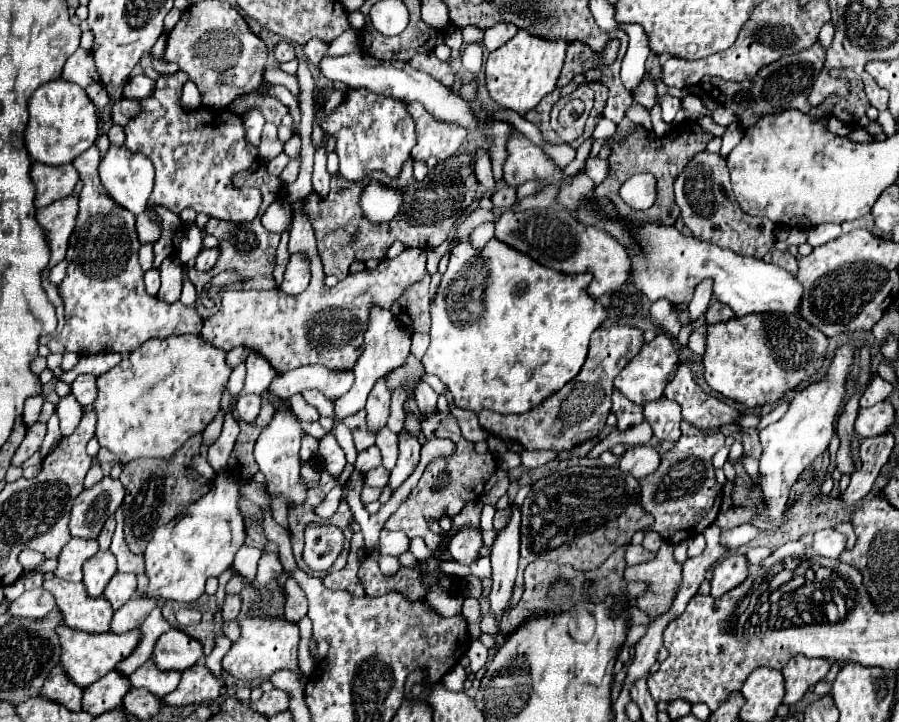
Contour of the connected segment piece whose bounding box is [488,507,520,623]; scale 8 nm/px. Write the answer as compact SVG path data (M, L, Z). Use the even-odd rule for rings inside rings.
M512 507L512 517L506 529L502 529L494 541L494 547L490 551L492 559L492 591L490 591L490 605L496 613L496 621L500 623L506 607L512 599L512 589L516 581L518 571L518 513L520 507Z

